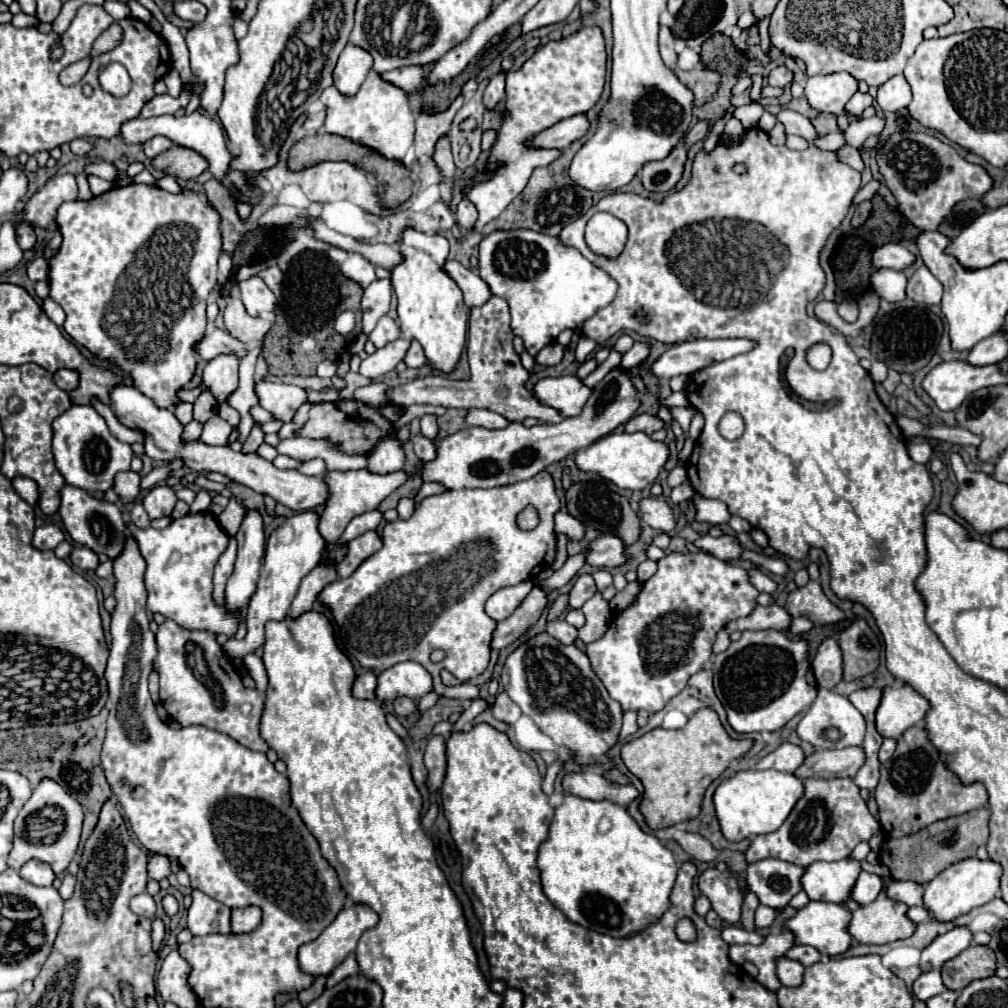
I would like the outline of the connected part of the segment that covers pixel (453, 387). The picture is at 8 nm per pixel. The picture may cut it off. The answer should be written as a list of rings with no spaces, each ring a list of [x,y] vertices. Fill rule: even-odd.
[[[490,296],[486,304],[470,310],[470,324],[468,324],[468,362],[472,370],[470,380],[438,380],[436,376],[424,376],[410,380],[406,384],[394,386],[386,392],[386,400],[394,402],[402,408],[412,404],[432,404],[444,408],[488,408],[506,416],[512,422],[522,422],[524,418],[536,418],[540,422],[560,422],[564,420],[554,408],[542,406],[536,396],[526,390],[524,376],[522,376],[522,362],[520,356],[514,352],[512,346],[514,334],[510,328],[510,312],[506,300],[498,296]]]

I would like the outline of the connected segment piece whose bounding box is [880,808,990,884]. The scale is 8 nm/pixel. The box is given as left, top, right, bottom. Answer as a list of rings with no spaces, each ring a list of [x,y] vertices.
[[[978,808],[956,818],[934,822],[912,836],[890,838],[880,850],[880,862],[890,870],[892,880],[912,880],[916,884],[928,884],[936,874],[950,868],[952,864],[976,856],[976,850],[988,840],[988,818],[990,810]]]

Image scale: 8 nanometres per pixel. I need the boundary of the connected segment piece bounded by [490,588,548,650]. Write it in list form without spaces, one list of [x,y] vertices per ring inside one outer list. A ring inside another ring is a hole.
[[[534,588],[506,620],[496,624],[492,644],[490,644],[492,650],[502,650],[508,644],[512,644],[518,636],[522,636],[540,618],[546,604],[548,604],[546,592],[540,588]]]

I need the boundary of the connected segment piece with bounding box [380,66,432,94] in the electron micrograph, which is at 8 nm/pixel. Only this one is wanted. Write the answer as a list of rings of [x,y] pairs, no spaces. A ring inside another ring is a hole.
[[[404,66],[404,68],[396,68],[390,72],[382,72],[382,80],[402,88],[408,94],[416,94],[424,84],[422,78],[428,74],[432,66]]]

